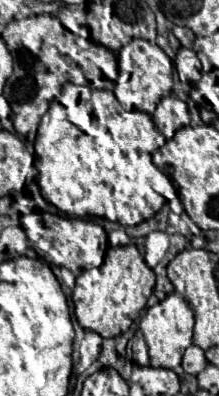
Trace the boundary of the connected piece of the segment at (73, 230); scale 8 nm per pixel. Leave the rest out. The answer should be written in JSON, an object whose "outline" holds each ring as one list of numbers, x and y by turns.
{"outline":[[32,211,23,215,21,226,27,234,29,246,37,252,39,258,43,258,47,264,63,266,75,276,85,268,101,266,105,250,109,248,107,232,99,224,81,218,65,218,49,212]]}

